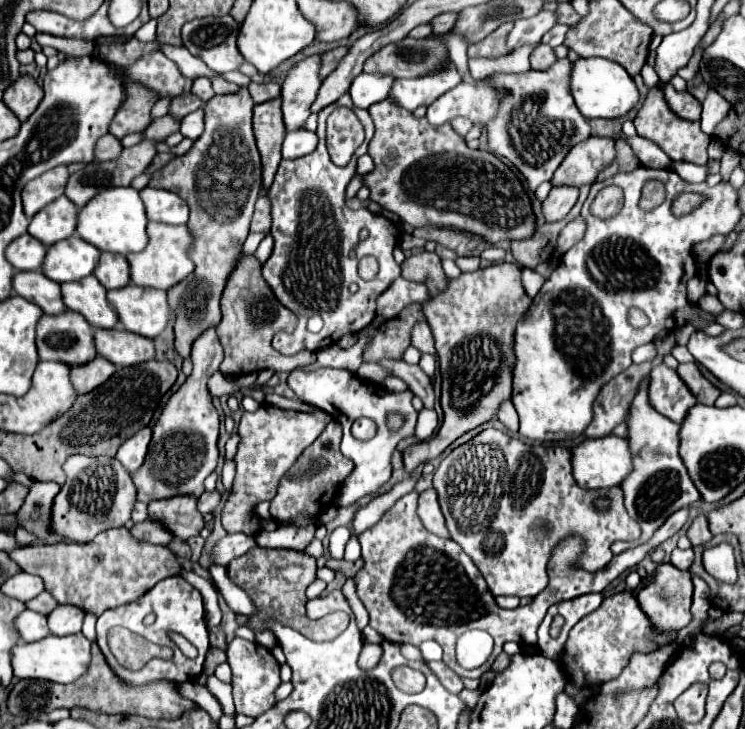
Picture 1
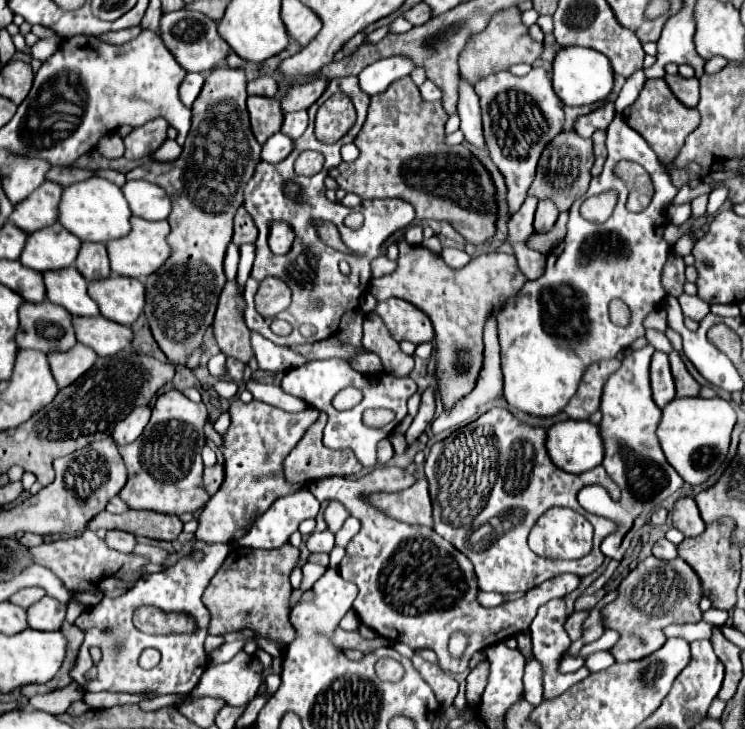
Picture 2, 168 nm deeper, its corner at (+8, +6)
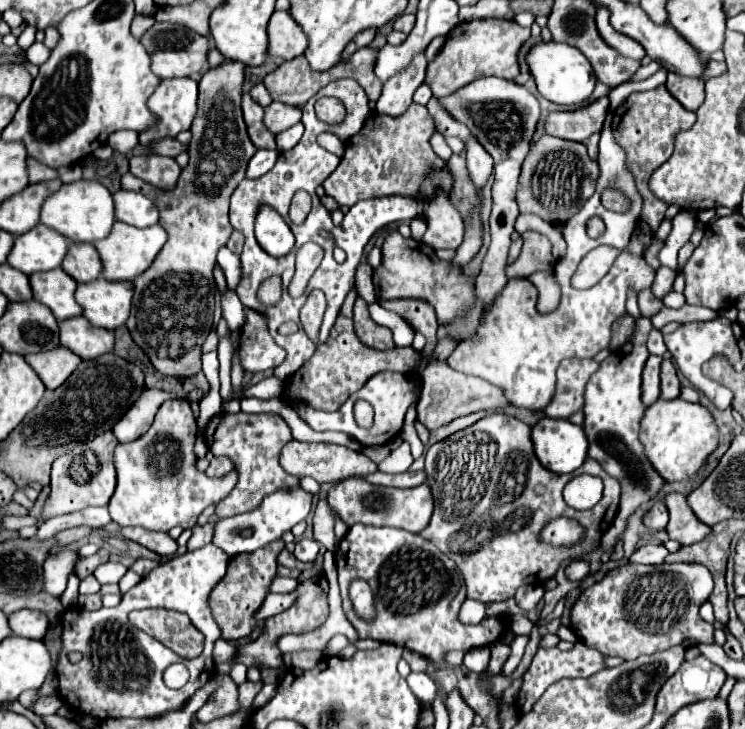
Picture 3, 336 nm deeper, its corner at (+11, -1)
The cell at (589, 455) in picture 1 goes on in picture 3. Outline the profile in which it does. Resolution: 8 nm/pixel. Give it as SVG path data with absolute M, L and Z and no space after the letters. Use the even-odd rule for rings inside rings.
M542 418L532 426L532 444L540 464L556 474L570 474L588 456L588 440L582 426L560 418Z

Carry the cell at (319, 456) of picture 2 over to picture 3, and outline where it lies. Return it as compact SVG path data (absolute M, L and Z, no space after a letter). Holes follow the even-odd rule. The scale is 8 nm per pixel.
M292 440L284 446L284 450L280 452L280 464L288 474L292 474L296 478L310 476L318 484L340 482L340 480L352 478L352 476L368 476L378 470L378 466L370 458L366 458L362 452L350 450L346 446L338 446L338 444L324 444L324 442L308 444L308 442L298 442L298 440Z

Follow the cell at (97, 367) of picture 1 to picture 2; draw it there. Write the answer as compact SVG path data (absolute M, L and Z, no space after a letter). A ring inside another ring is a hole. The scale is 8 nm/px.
M77 343L67 353L51 353L49 365L53 371L53 377L59 385L59 389L71 385L75 379L79 379L85 371L89 371L97 359L97 353L81 343Z

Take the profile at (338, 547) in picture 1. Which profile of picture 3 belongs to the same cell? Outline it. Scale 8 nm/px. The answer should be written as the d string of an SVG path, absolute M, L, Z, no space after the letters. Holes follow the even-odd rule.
M302 538L300 542L296 542L294 558L296 558L298 562L314 562L316 556L318 556L318 544L316 544L314 540Z

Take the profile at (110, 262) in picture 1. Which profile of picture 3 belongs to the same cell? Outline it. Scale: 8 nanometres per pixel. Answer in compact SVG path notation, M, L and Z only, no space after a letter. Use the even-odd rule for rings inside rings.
M72 242L68 246L68 254L64 256L62 268L76 280L76 282L92 282L102 272L102 262L92 244Z

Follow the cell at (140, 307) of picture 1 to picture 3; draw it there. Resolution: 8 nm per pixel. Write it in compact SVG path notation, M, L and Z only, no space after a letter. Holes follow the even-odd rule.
M100 276L92 282L78 284L76 302L84 310L82 316L92 324L114 330L128 320L132 294L132 282L110 282Z

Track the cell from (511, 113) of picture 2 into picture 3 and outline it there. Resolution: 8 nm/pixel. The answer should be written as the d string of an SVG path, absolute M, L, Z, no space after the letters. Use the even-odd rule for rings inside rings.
M478 78L470 86L464 86L464 90L456 90L456 94L450 94L448 98L440 98L440 104L458 122L464 122L464 126L470 128L474 138L494 158L496 180L492 186L494 206L490 214L492 244L488 248L488 254L484 256L482 270L476 276L476 294L482 300L482 308L488 308L508 282L504 268L506 268L506 256L510 248L510 236L514 232L514 222L518 218L516 186L518 186L520 166L530 150L530 138L540 118L540 104L524 86L504 78Z

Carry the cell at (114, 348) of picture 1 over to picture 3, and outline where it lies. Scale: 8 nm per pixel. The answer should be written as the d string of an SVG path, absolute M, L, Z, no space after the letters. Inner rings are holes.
M84 316L68 318L60 322L60 346L72 350L80 358L98 358L100 354L112 352L114 332L96 328Z

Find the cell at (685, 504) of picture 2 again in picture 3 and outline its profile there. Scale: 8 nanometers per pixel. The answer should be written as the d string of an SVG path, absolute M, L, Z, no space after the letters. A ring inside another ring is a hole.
M670 492L666 494L664 502L670 512L670 522L666 530L672 540L678 540L682 546L688 546L704 540L710 534L710 526L694 516L690 506L686 504L686 496L682 496L680 492Z

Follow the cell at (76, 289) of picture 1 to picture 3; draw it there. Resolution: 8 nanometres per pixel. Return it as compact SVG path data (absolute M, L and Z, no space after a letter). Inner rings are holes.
M62 268L48 270L44 274L32 274L28 278L30 278L34 300L48 306L56 320L82 314L82 308L74 300L74 290L78 284Z

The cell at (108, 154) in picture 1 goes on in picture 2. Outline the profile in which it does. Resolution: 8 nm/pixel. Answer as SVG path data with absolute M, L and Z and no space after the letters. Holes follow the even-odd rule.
M117 131L113 133L107 133L103 139L99 139L97 143L97 151L107 157L107 159L117 159L117 157L123 157L123 151L125 151L125 145L123 145L123 139Z

